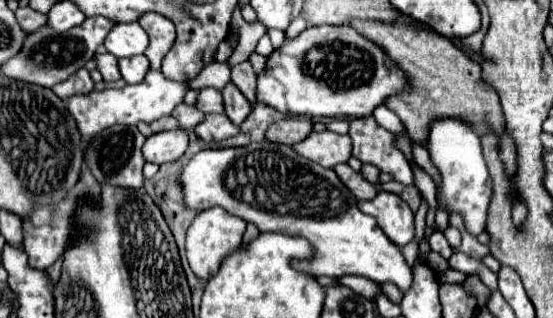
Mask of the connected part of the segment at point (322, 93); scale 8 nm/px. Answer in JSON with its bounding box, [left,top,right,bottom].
[257,25,407,117]

